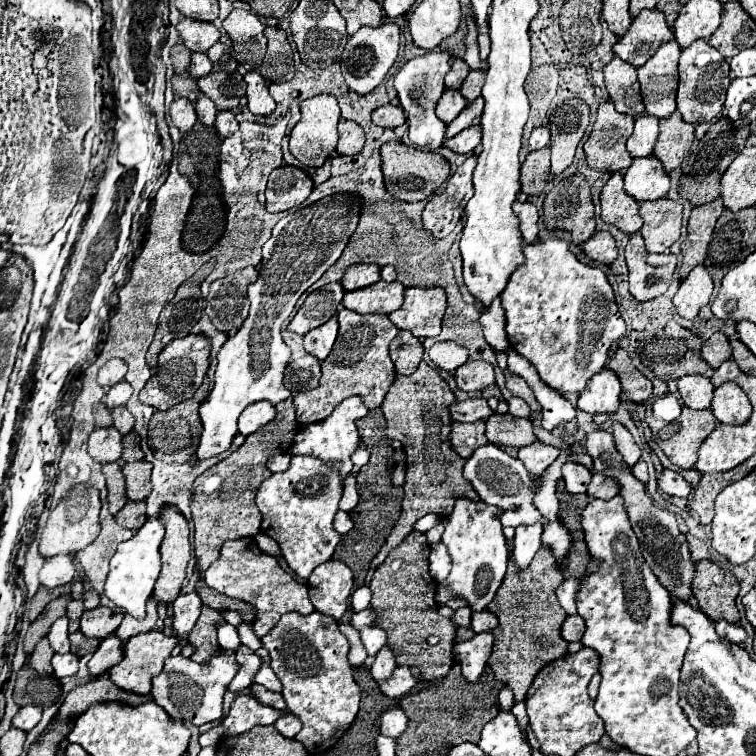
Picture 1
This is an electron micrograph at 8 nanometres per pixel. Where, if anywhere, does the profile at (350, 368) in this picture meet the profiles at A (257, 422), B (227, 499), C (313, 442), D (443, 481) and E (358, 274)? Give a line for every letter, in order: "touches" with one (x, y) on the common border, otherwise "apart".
A: apart
B: touches (295, 410)
C: touches (336, 406)
D: touches (387, 390)
E: apart

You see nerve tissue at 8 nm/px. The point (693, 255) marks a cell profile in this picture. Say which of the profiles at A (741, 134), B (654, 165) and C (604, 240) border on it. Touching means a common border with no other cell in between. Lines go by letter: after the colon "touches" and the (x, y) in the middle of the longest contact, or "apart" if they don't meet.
A: touches (707, 202)
B: apart
C: apart

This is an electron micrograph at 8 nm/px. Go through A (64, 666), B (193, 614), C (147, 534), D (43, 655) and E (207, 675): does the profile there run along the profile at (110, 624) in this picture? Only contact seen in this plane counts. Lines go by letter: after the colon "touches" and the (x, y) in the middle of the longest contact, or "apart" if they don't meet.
A: apart
B: apart
C: touches (120, 609)
D: apart
E: apart

